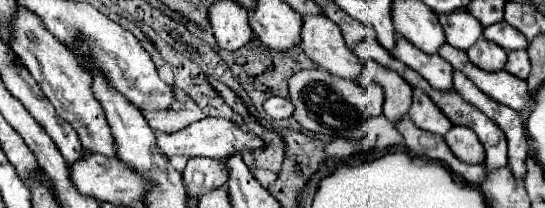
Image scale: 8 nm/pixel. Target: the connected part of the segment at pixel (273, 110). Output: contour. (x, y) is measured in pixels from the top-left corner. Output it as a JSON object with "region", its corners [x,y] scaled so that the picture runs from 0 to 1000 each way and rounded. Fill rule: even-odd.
{"region":[[[499,462],[484,490],[484,529],[495,567],[503,577],[521,577],[521,567],[532,567],[536,538],[539,538],[539,510],[532,490],[532,471],[510,471],[510,462]]]}

